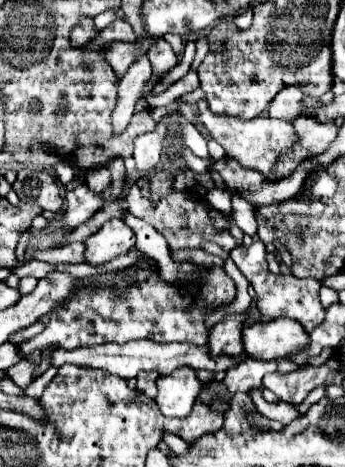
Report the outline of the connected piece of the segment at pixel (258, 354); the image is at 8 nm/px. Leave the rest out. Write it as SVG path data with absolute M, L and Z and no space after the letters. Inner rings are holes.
M290 317L260 321L244 327L244 351L254 359L284 359L310 345L308 331Z

